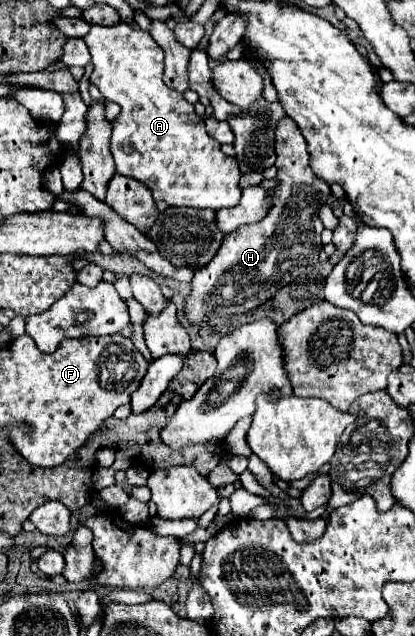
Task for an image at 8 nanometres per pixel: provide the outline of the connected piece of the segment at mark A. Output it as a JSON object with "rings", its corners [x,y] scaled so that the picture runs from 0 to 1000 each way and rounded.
{"rings":[[[306,38],[287,41],[219,41],[205,66],[224,88],[224,113],[214,129],[239,138],[253,157],[292,167],[287,182],[272,189],[267,242],[282,261],[282,274],[345,286],[373,318],[402,318],[407,324],[451,327],[561,327],[581,314],[576,299],[576,261],[571,252],[533,239],[533,226],[518,223],[489,198],[489,186],[475,182],[470,170],[441,154],[441,148],[412,142],[393,129],[393,79],[364,60],[359,50],[320,47]]]}

